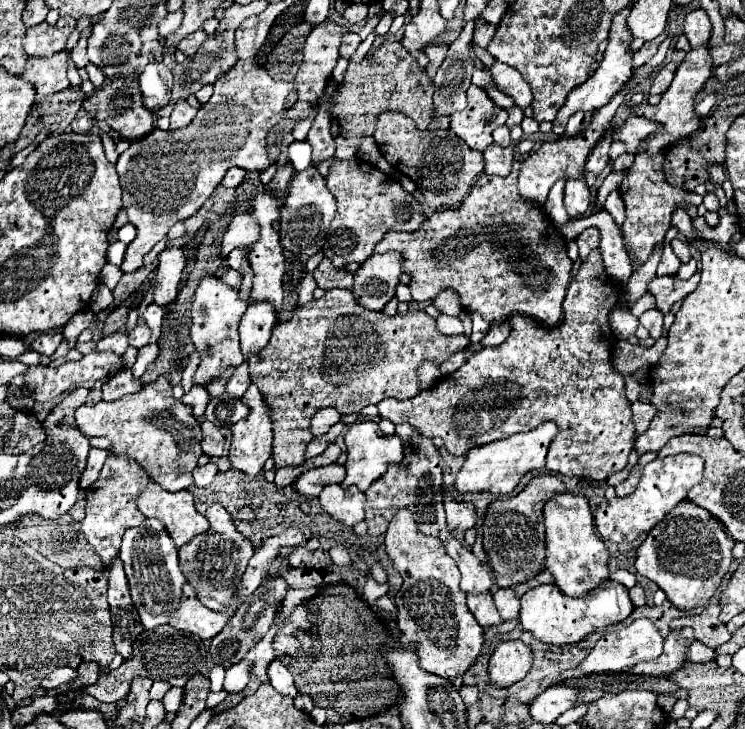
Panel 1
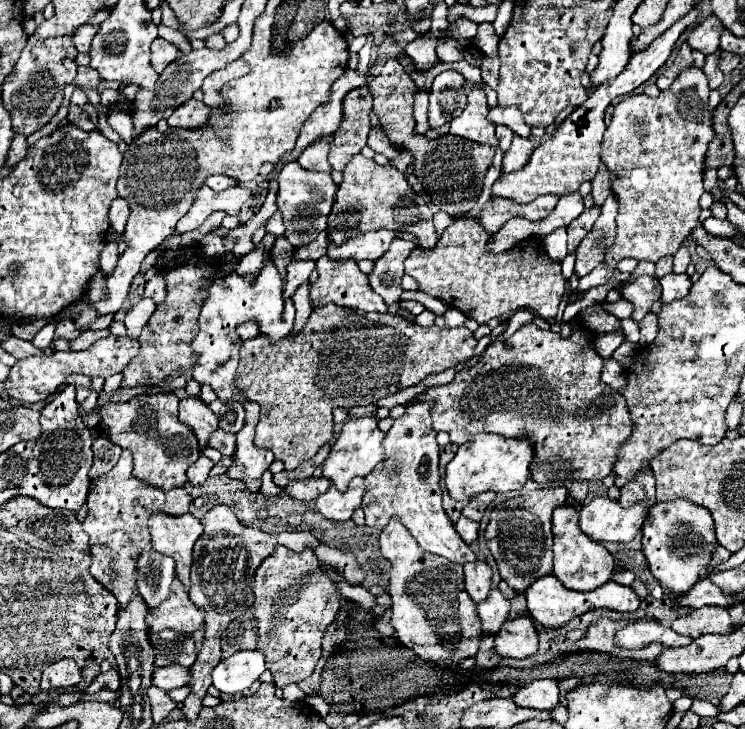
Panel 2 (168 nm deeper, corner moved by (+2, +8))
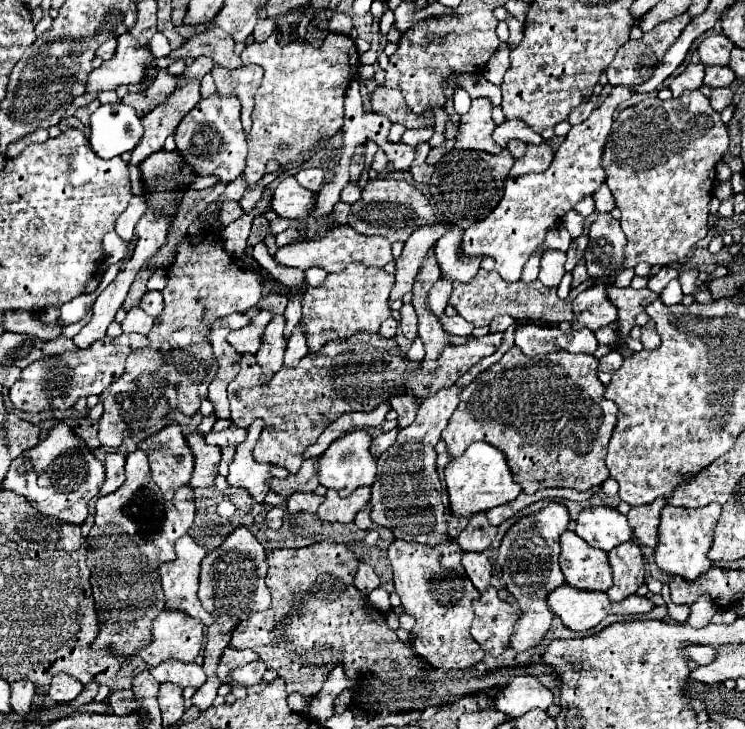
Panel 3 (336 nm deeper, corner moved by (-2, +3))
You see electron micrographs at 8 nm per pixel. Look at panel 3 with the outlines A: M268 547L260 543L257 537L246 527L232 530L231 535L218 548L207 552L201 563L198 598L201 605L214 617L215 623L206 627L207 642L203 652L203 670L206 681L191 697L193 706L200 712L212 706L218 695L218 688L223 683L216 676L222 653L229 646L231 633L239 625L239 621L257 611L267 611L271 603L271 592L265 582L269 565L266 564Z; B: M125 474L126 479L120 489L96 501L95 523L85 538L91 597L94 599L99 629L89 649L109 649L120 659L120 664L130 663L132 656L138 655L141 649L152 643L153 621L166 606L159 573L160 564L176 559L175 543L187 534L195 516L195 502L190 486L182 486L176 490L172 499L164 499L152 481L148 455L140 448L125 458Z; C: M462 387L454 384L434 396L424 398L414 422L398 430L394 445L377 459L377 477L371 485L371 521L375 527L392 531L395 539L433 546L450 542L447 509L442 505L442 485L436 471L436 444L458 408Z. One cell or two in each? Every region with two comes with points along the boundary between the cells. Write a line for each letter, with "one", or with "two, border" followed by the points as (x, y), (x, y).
A: one
B: one
C: one

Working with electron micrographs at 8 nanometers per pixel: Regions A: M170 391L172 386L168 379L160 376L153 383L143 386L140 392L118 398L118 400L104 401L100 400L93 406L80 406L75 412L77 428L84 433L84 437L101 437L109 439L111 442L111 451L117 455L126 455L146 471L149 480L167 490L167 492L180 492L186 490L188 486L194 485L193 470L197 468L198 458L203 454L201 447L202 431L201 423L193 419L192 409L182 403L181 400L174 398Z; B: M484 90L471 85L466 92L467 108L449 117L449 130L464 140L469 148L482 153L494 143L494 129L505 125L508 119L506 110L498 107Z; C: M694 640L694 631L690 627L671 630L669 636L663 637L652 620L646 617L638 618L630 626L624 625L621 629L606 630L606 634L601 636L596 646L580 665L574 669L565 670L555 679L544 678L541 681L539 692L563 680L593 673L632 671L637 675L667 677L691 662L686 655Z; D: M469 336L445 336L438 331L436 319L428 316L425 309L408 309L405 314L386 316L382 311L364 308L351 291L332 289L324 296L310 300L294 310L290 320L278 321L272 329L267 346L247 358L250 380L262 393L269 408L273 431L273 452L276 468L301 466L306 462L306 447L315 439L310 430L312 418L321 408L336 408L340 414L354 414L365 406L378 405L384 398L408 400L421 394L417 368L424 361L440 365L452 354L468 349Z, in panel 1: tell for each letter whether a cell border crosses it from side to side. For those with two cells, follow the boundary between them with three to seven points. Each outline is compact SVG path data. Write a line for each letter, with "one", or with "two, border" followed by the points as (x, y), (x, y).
A: one
B: one
C: two, border (665, 637), (660, 655), (654, 659), (639, 661), (631, 670)
D: one

